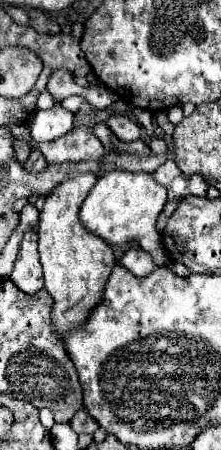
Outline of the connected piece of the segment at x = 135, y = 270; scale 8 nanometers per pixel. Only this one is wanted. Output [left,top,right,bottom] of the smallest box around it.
[120,248,156,276]

